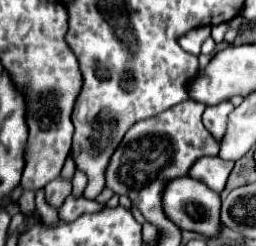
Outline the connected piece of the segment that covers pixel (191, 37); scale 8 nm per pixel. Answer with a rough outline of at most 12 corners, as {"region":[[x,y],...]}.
{"region":[[196,27],[180,37],[180,47],[192,55],[200,55],[210,27]]}

